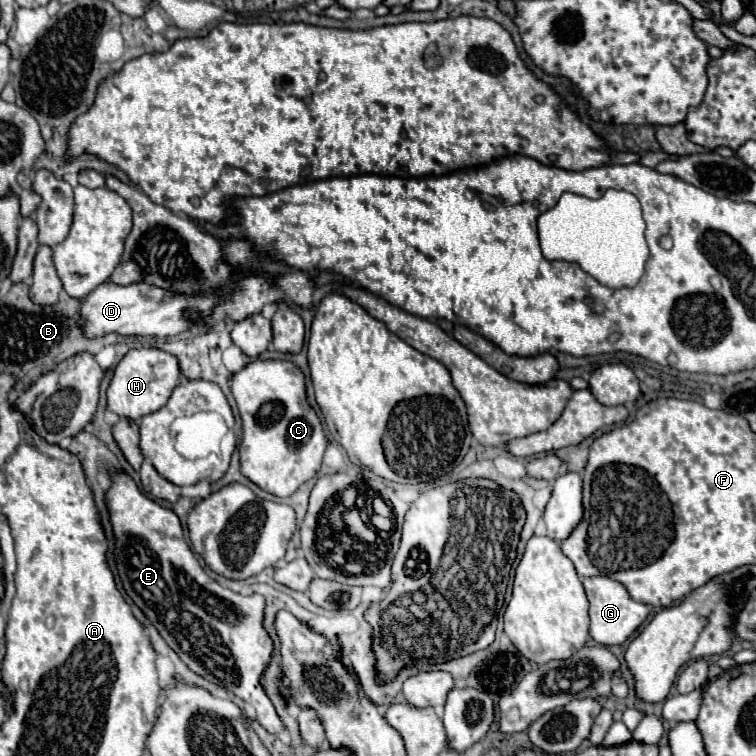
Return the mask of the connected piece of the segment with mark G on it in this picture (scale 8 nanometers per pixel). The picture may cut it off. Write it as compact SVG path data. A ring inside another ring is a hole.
M586 577L584 589L590 601L590 635L600 645L622 645L648 617L650 607L646 603L634 601L622 583L608 577Z

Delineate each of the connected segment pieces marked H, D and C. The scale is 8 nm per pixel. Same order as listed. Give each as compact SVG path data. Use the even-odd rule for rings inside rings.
M132 349L122 357L122 361L114 369L114 377L106 391L108 411L132 421L150 415L164 407L180 377L182 373L178 367L178 359L174 355L162 349Z
M102 283L96 291L88 293L80 305L80 329L88 339L104 337L108 333L118 335L152 335L152 337L170 337L186 331L190 325L184 319L184 309L200 309L202 313L210 313L214 297L182 297L146 283L134 283L128 287L120 287L114 283Z
M256 359L234 373L232 395L242 417L242 475L276 497L290 497L320 471L328 445L322 423L306 401L302 371L290 361Z

